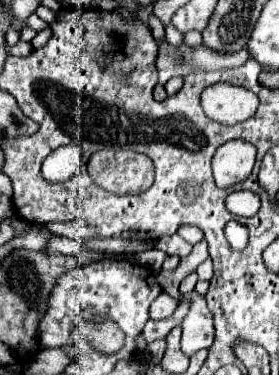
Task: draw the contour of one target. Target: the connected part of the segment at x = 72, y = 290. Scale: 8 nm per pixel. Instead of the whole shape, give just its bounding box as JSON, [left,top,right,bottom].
[39,259,161,359]

